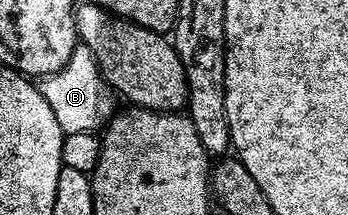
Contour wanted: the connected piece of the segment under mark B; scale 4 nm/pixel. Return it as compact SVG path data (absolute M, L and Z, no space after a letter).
M78 45L71 60L67 60L67 64L59 68L59 72L44 75L40 79L39 89L47 104L51 104L51 112L55 112L55 120L59 120L65 134L100 131L108 126L115 113L114 91L103 84L101 69L97 67L91 48L86 46Z

